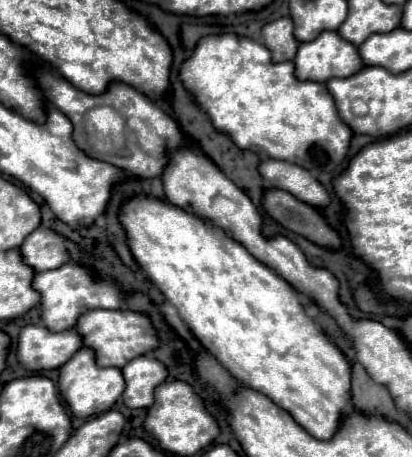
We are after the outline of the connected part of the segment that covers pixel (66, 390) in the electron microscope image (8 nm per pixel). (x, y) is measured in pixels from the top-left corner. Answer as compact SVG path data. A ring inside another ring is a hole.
M82 347L60 367L60 391L76 417L90 417L108 411L120 399L122 387L126 387L126 383L122 383L122 371L118 367L98 367L96 353L90 347Z

